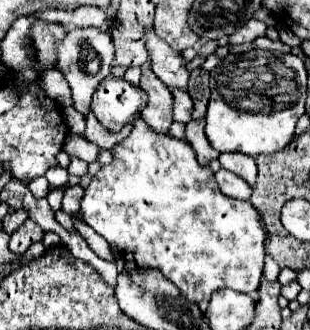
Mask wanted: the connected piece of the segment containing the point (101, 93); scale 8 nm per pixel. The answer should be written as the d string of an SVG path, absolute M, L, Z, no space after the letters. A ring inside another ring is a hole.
M108 75L92 95L92 111L96 119L112 133L130 125L144 107L146 93L114 75Z

